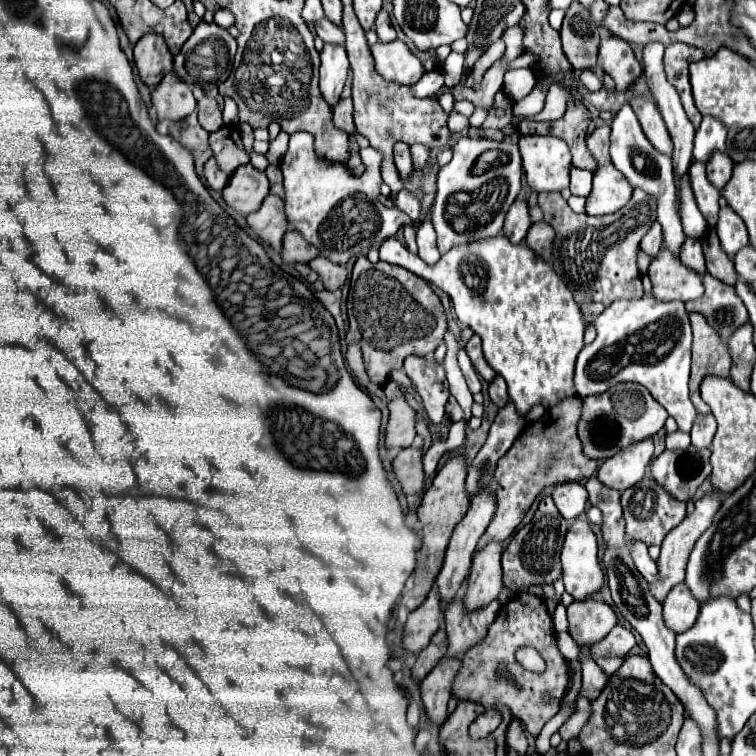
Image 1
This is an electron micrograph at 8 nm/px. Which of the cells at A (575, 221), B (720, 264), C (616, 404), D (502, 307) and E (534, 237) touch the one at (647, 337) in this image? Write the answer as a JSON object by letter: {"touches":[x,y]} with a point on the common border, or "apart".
{"A":{"touches":[615,301]},"B":"apart","C":{"touches":[636,383]},"D":{"touches":[574,370]},"E":"apart"}

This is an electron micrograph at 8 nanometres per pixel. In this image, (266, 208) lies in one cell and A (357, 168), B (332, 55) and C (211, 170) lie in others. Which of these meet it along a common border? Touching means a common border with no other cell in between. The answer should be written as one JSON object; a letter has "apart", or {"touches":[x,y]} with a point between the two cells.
{"A":"apart","B":"apart","C":"apart"}

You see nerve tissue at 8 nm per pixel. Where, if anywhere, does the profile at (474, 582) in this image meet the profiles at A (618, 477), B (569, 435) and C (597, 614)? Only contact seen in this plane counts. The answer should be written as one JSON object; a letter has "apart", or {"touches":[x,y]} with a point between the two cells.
{"A":"apart","B":{"touches":[488,542]},"C":"apart"}

